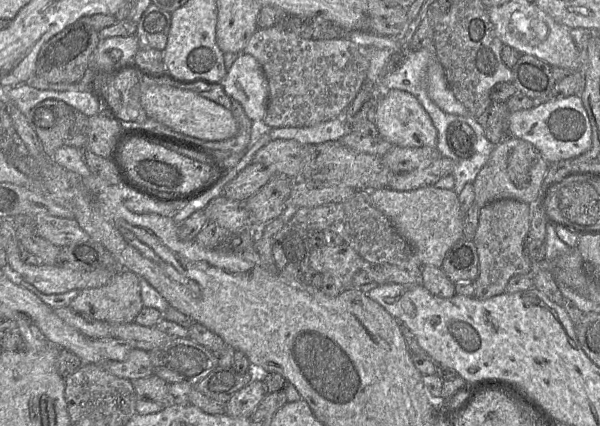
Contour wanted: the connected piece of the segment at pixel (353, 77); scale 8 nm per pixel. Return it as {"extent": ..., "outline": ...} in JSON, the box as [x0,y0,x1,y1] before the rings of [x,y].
{"extent":[243,27,375,127],"outline":[[[269,27],[269,28],[258,28],[249,42],[245,46],[243,52],[250,54],[256,58],[260,63],[265,73],[265,76],[268,81],[269,87],[269,98],[266,115],[264,117],[264,122],[268,126],[274,127],[307,127],[318,124],[320,122],[330,120],[333,118],[342,117],[344,111],[347,107],[353,102],[357,94],[361,90],[366,78],[367,72],[370,65],[370,60],[373,54],[375,53],[374,46],[363,46],[358,45],[352,42],[349,38],[340,38],[340,39],[330,39],[330,40],[314,40],[314,39],[304,39],[299,37],[293,32],[287,31],[281,27]]]}

